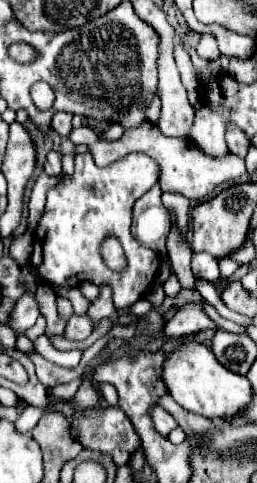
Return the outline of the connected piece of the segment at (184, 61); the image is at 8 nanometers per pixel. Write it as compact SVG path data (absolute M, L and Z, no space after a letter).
M180 40L174 42L174 59L180 73L181 82L186 88L188 100L193 108L200 104L199 82L193 72L193 65L188 55L188 50Z

